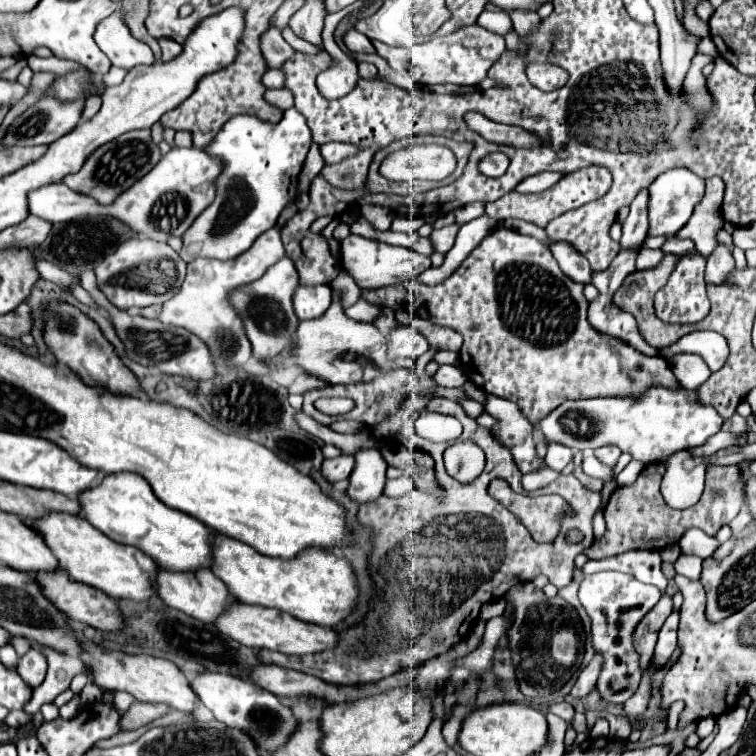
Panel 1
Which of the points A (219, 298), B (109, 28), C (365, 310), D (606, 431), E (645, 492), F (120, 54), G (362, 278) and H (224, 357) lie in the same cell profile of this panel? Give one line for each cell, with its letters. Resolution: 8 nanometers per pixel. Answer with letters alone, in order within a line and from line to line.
A H
B F
C
D
E
G

